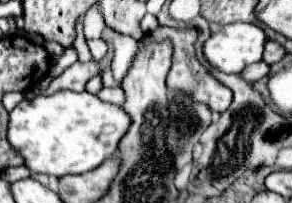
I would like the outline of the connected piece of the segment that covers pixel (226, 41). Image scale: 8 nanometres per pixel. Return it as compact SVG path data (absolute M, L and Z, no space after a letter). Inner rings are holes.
M227 24L223 32L213 34L205 46L203 54L211 66L227 74L239 74L245 66L259 62L263 58L267 36L257 24Z

